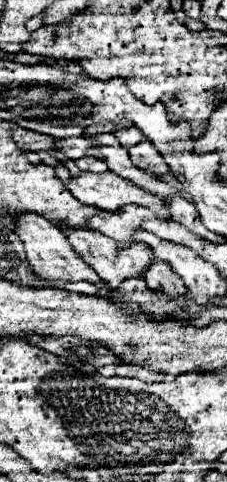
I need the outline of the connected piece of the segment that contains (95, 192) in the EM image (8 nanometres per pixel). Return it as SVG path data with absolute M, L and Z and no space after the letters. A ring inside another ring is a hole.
M107 170L107 172L101 172L101 174L93 174L93 172L83 172L81 176L77 178L71 178L67 182L67 190L83 204L89 204L89 206L95 206L95 208L101 208L101 210L107 210L107 212L117 212L119 206L127 206L127 204L139 204L143 208L151 208L151 212L155 212L161 220L171 220L169 216L169 204L159 198L159 196L153 196L149 194L147 190L135 186L133 182L117 176L115 172Z

